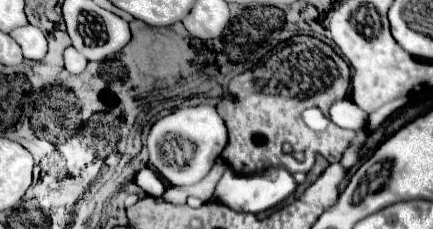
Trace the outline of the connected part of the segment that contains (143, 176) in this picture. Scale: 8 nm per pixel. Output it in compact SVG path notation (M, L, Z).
M141 168L137 174L135 174L135 184L149 196L153 198L161 198L167 190L165 182L159 178L157 172L153 172L151 168Z

